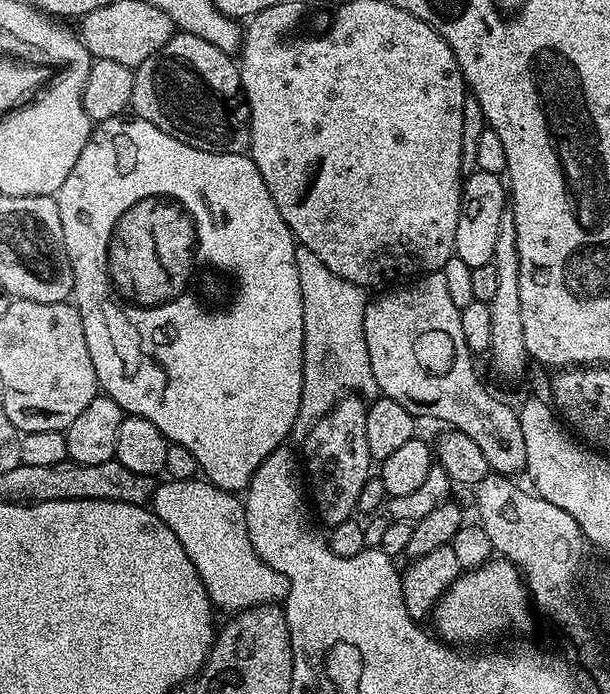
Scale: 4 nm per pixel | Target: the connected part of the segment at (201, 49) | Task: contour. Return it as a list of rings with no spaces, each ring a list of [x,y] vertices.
[[[177,31],[170,42],[158,50],[158,54],[146,58],[146,62],[134,69],[134,94],[130,108],[139,119],[149,120],[158,126],[158,130],[170,134],[170,138],[178,138],[178,142],[198,150],[244,154],[252,147],[250,110],[244,89],[240,87],[237,61],[229,53],[218,50],[218,46],[205,42],[203,38],[194,38],[194,34]]]

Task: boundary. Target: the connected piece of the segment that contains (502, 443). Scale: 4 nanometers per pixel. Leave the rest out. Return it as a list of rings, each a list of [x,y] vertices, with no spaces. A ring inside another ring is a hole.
[[[443,271],[430,272],[416,278],[413,284],[404,284],[401,288],[396,288],[393,292],[388,292],[385,296],[369,299],[366,310],[364,311],[364,337],[366,338],[366,350],[370,354],[370,370],[374,370],[376,387],[383,395],[389,396],[398,406],[406,406],[406,410],[411,416],[428,420],[441,420],[449,429],[456,429],[462,434],[474,440],[475,445],[480,446],[483,457],[492,470],[502,470],[503,475],[509,478],[519,477],[526,469],[526,442],[522,438],[522,422],[520,421],[519,411],[515,407],[511,408],[504,400],[499,400],[494,393],[488,392],[486,385],[480,381],[480,376],[476,373],[476,364],[474,354],[466,346],[466,338],[462,338],[462,318],[460,317],[460,308],[454,306],[450,298],[450,290],[446,290],[446,278]]]

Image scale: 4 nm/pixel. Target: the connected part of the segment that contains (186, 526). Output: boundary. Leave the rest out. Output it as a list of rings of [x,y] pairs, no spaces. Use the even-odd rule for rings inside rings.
[[[196,477],[194,479],[167,479],[155,487],[150,499],[150,507],[155,515],[174,531],[182,544],[182,550],[194,562],[198,570],[198,578],[202,578],[202,586],[206,586],[206,594],[213,605],[227,614],[247,612],[254,608],[262,608],[266,604],[279,605],[288,596],[288,579],[278,570],[266,566],[262,558],[254,550],[250,542],[249,531],[246,530],[246,514],[243,501],[235,494],[222,491],[208,480]]]

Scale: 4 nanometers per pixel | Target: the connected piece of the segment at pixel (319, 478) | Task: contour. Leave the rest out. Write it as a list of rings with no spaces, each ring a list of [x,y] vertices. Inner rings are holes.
[[[355,394],[343,396],[315,426],[308,431],[308,437],[302,441],[302,448],[304,448],[302,460],[306,465],[306,480],[310,485],[310,500],[314,505],[314,512],[318,520],[318,515],[320,515],[321,521],[319,520],[319,523],[321,525],[324,523],[328,524],[327,526],[335,526],[344,523],[347,520],[353,519],[354,513],[357,511],[356,503],[358,502],[358,494],[362,494],[362,486],[370,475],[370,469],[368,469],[370,457],[368,447],[366,446],[367,413],[368,404],[365,403],[361,397]]]

